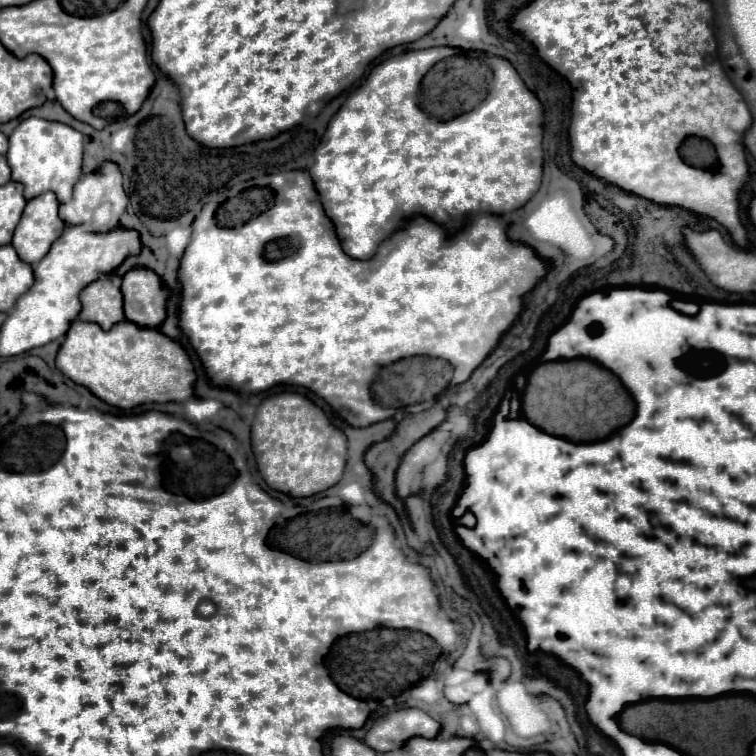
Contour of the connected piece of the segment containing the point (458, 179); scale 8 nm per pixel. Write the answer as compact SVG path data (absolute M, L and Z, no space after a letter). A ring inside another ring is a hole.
M431 47L431 49L419 49L419 51L407 51L395 57L389 57L387 61L373 67L367 81L343 103L343 107L335 113L331 119L317 151L315 151L315 167L309 169L315 187L319 191L323 209L327 217L333 221L337 235L341 239L341 247L347 255L355 259L369 259L373 257L377 245L389 237L391 231L395 231L403 219L409 219L409 215L427 215L435 223L441 223L451 231L451 227L457 227L461 219L469 213L489 211L495 215L505 215L515 209L521 209L539 189L541 175L543 175L543 105L539 97L525 85L525 81L519 77L515 67L497 55L483 53L483 51L463 51L457 47ZM465 95L487 95L479 107L473 111L465 111Z

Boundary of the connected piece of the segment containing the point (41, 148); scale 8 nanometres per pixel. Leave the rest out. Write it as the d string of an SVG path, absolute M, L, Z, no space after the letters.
M29 117L11 133L7 161L11 167L11 179L25 185L27 199L33 199L45 191L53 191L61 203L69 203L73 197L73 187L83 173L83 135L65 123Z

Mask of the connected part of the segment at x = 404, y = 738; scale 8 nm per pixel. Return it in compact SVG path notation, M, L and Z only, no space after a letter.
M403 709L389 713L383 719L377 719L369 729L365 743L377 753L389 753L397 747L403 747L411 737L435 739L441 731L439 721L429 717L421 709Z

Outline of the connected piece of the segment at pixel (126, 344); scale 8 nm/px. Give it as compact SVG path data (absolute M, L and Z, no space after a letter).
M73 321L67 339L61 345L61 351L57 353L57 367L75 383L85 385L89 391L93 391L99 399L105 403L119 407L119 409L133 409L143 403L185 403L195 399L195 381L197 373L195 367L185 351L185 347L179 341L173 341L165 333L153 327L137 327L137 323L117 323L113 329L103 331L95 323L85 321Z

